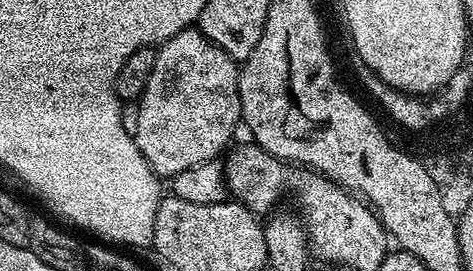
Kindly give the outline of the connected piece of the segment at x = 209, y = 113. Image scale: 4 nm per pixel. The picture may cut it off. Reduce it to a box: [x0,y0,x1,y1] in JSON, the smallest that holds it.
[134,27,241,179]

